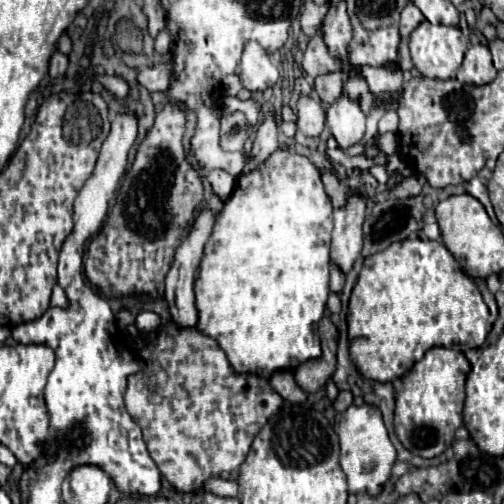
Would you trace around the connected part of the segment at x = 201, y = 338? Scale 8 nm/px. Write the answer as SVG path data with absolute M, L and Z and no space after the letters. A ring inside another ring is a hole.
M174 322L164 324L140 350L140 370L128 376L126 410L138 422L148 446L150 458L160 468L162 476L182 494L196 492L212 476L224 480L238 480L240 464L260 428L282 408L282 396L270 382L256 374L238 374L230 366L226 354L214 338L202 334L198 328L180 328Z

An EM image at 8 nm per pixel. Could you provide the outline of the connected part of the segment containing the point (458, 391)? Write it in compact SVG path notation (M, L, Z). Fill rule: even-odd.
M440 346L430 348L424 358L412 366L402 378L404 386L396 396L394 416L394 430L404 448L422 458L434 458L454 442L454 432L462 426L464 384L468 372L470 362L460 350Z

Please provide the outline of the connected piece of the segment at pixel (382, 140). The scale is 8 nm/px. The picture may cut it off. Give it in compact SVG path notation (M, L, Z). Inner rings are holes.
M386 132L386 134L378 134L376 136L376 146L382 150L382 152L398 152L398 140L396 140L396 134L394 132Z

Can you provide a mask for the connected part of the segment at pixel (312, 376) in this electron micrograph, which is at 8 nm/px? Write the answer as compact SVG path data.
M324 316L320 320L318 336L322 340L322 356L318 360L312 360L312 362L308 362L308 364L294 370L296 384L308 394L322 388L330 380L330 376L334 374L334 368L336 368L338 330L336 330L336 326L332 324L332 320L328 316Z

